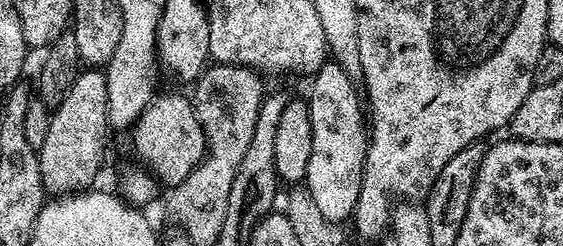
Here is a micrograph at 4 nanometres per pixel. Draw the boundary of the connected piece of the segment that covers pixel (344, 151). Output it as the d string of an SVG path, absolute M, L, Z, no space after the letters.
M325 61L311 76L310 83L312 92L306 95L306 99L310 125L314 129L314 149L310 149L306 186L322 217L340 225L343 219L353 218L358 193L362 189L364 159L368 156L370 138L366 130L366 111L357 84L335 61Z

